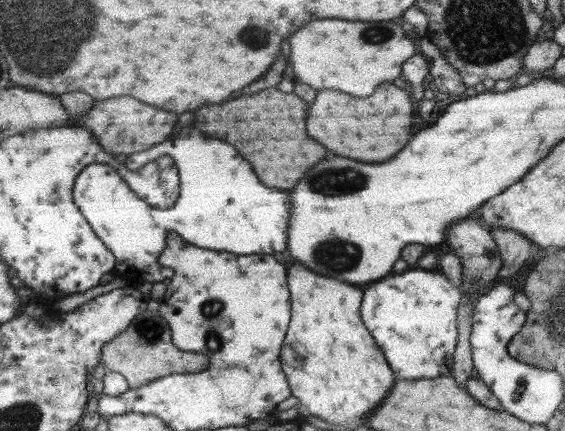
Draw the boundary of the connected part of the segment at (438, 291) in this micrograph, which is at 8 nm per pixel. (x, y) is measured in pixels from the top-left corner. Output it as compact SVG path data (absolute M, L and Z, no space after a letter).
M419 268L406 270L400 275L390 275L364 291L362 321L374 335L378 347L386 355L388 363L398 380L436 379L451 375L453 355L458 341L457 314L462 290L454 286L442 271Z

